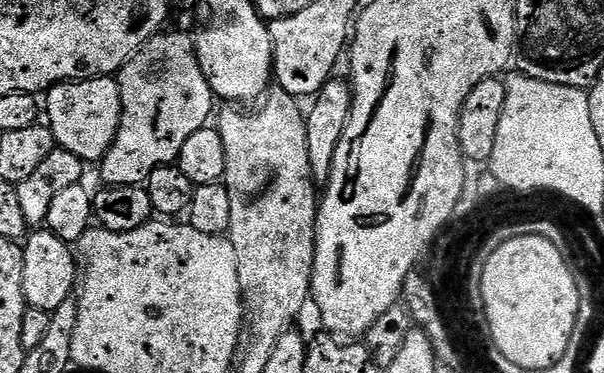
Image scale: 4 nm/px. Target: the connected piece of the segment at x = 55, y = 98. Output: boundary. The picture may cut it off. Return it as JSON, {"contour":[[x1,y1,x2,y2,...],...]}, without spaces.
{"contour":[[115,77,76,79,56,83,45,95,45,123,51,128,56,144,73,153,84,164,98,164,113,145,121,121,121,93]]}

